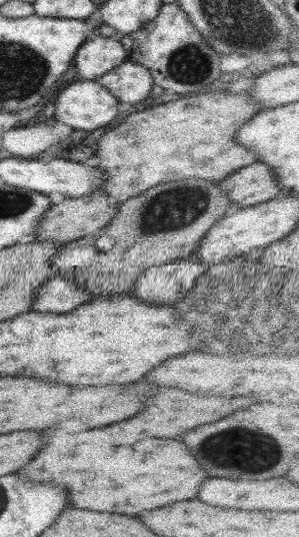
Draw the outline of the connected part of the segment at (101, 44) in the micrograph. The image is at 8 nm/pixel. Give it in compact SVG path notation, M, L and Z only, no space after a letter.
M96 35L78 47L73 63L82 79L94 81L127 60L126 50L120 41Z

